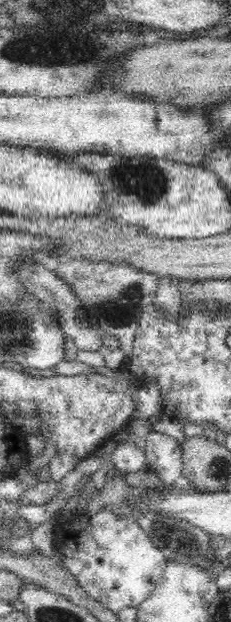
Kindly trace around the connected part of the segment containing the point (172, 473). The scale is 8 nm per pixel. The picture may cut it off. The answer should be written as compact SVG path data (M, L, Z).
M151 431L146 437L146 459L160 484L171 487L182 484L183 451L176 439Z

